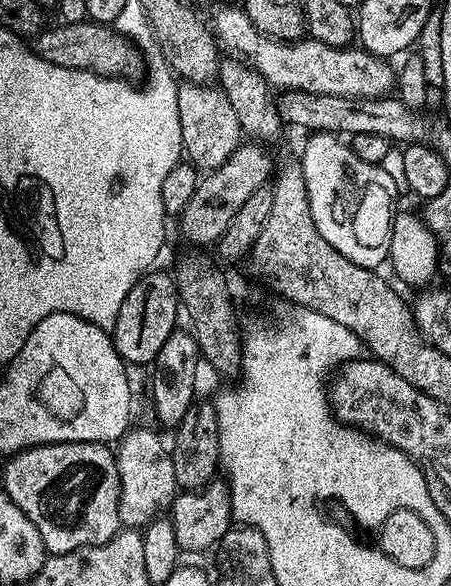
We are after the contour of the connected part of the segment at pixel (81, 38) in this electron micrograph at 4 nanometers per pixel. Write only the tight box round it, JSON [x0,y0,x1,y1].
[34,21,141,77]

